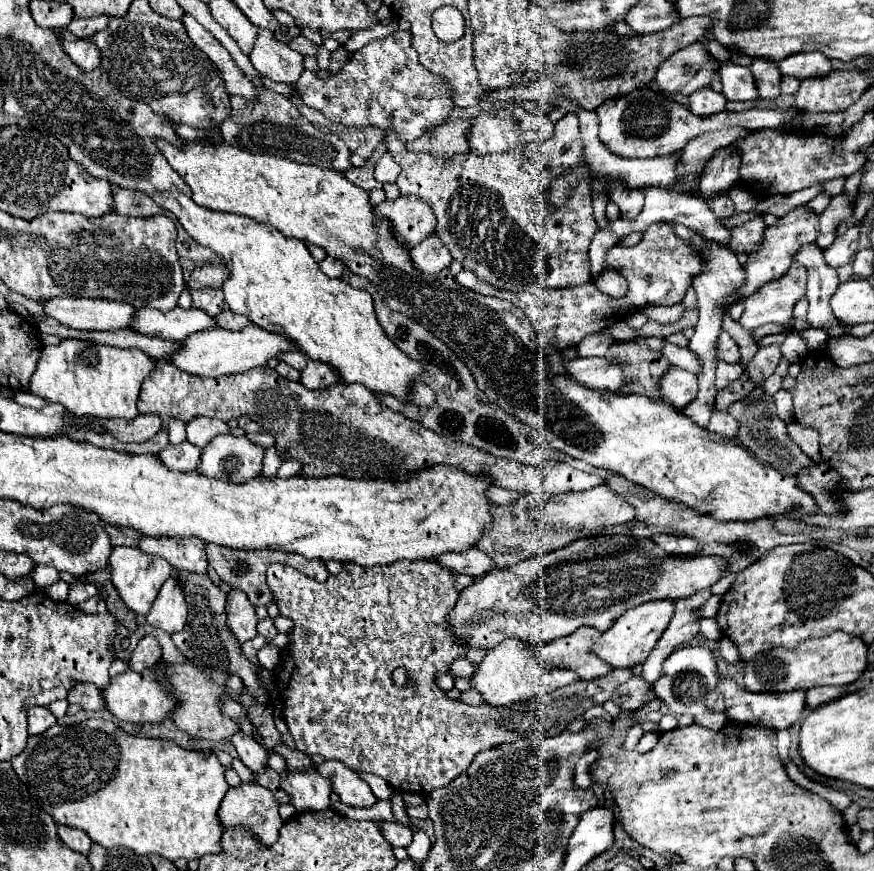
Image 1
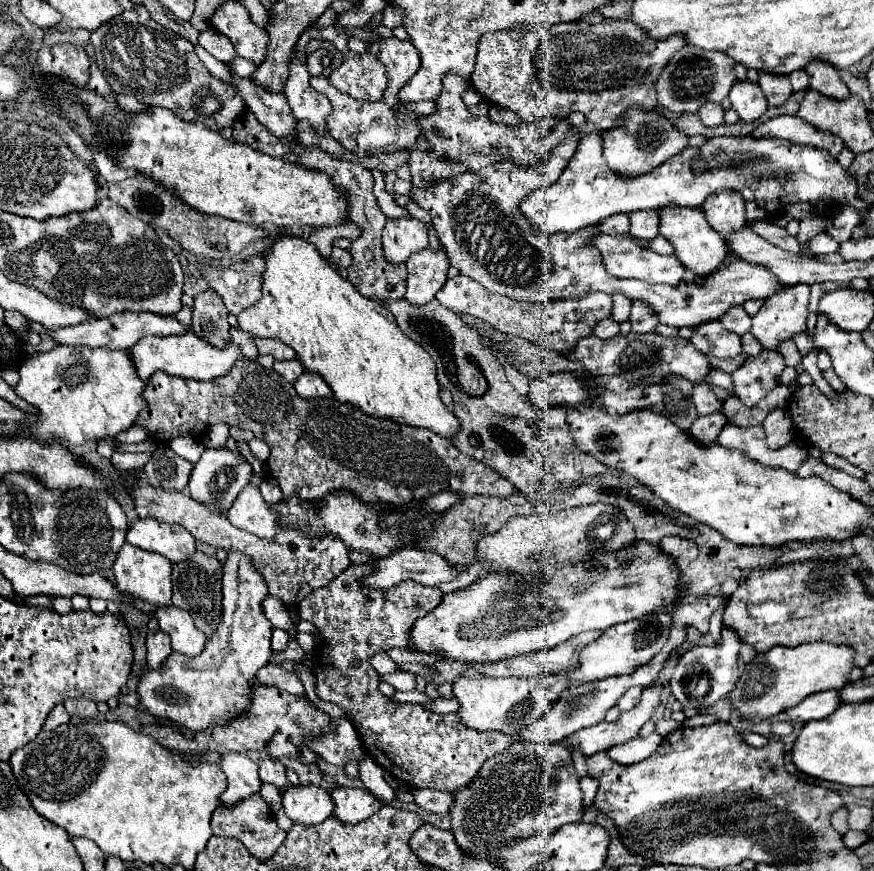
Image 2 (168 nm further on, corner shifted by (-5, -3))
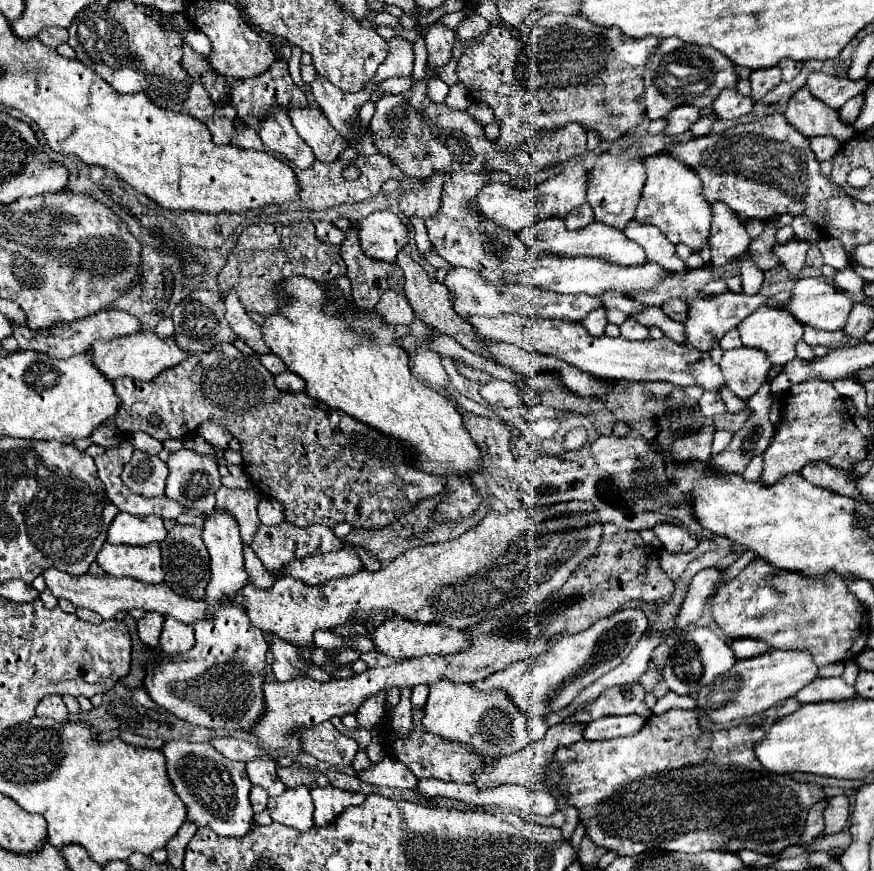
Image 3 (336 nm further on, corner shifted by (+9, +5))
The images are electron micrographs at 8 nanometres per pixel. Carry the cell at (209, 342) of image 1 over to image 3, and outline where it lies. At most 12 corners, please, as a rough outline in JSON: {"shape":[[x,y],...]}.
{"shape":[[152,330],[96,342],[108,380],[152,380],[188,352]]}

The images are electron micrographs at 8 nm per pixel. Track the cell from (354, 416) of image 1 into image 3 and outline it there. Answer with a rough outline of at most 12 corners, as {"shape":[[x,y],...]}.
{"shape":[[218,344],[118,378],[112,424],[208,420],[296,526],[382,528],[444,476]]}

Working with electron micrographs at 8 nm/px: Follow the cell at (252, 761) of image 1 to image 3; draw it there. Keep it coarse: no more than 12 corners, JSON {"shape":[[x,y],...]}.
{"shape":[[272,758],[246,762],[252,784],[270,796],[280,796],[286,786],[276,774]]}

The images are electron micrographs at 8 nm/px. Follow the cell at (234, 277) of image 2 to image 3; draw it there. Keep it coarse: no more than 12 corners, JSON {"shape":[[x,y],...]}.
{"shape":[[308,220],[244,228],[216,276],[248,312],[276,312],[276,284],[346,274]]}

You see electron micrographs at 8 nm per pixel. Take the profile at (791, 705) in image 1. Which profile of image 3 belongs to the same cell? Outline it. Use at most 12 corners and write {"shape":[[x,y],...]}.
{"shape":[[816,678],[796,692],[800,704],[848,700],[854,686],[838,678]]}

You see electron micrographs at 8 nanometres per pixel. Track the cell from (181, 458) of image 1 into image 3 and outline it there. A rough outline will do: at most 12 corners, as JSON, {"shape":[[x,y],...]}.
{"shape":[[134,450],[122,480],[136,494],[164,496],[168,464]]}

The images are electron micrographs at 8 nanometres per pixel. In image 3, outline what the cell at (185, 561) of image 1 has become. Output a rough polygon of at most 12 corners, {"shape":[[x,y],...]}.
{"shape":[[120,512],[108,542],[146,546],[164,542],[160,516]]}

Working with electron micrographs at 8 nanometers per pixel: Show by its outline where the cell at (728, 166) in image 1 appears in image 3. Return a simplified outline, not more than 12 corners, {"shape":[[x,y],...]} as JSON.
{"shape":[[712,202],[714,266],[746,252],[750,236],[726,202]]}

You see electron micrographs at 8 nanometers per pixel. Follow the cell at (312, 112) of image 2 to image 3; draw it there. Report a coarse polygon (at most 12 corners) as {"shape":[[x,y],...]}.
{"shape":[[290,108],[300,138],[324,162],[346,148],[320,108]]}

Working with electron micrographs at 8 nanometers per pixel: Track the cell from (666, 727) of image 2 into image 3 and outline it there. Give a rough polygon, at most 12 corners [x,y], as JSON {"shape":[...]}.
{"shape":[[640,684],[604,690],[596,702],[564,722],[588,724],[602,716],[650,718]]}

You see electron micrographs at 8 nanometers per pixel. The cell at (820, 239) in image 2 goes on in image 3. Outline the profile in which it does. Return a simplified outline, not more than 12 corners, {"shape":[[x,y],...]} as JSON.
{"shape":[[792,238],[774,254],[796,274],[814,242]]}

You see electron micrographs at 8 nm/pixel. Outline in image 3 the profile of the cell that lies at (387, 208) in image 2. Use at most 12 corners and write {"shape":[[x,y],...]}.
{"shape":[[413,216],[410,223],[415,229],[415,242],[424,255],[433,249],[424,219]]}

